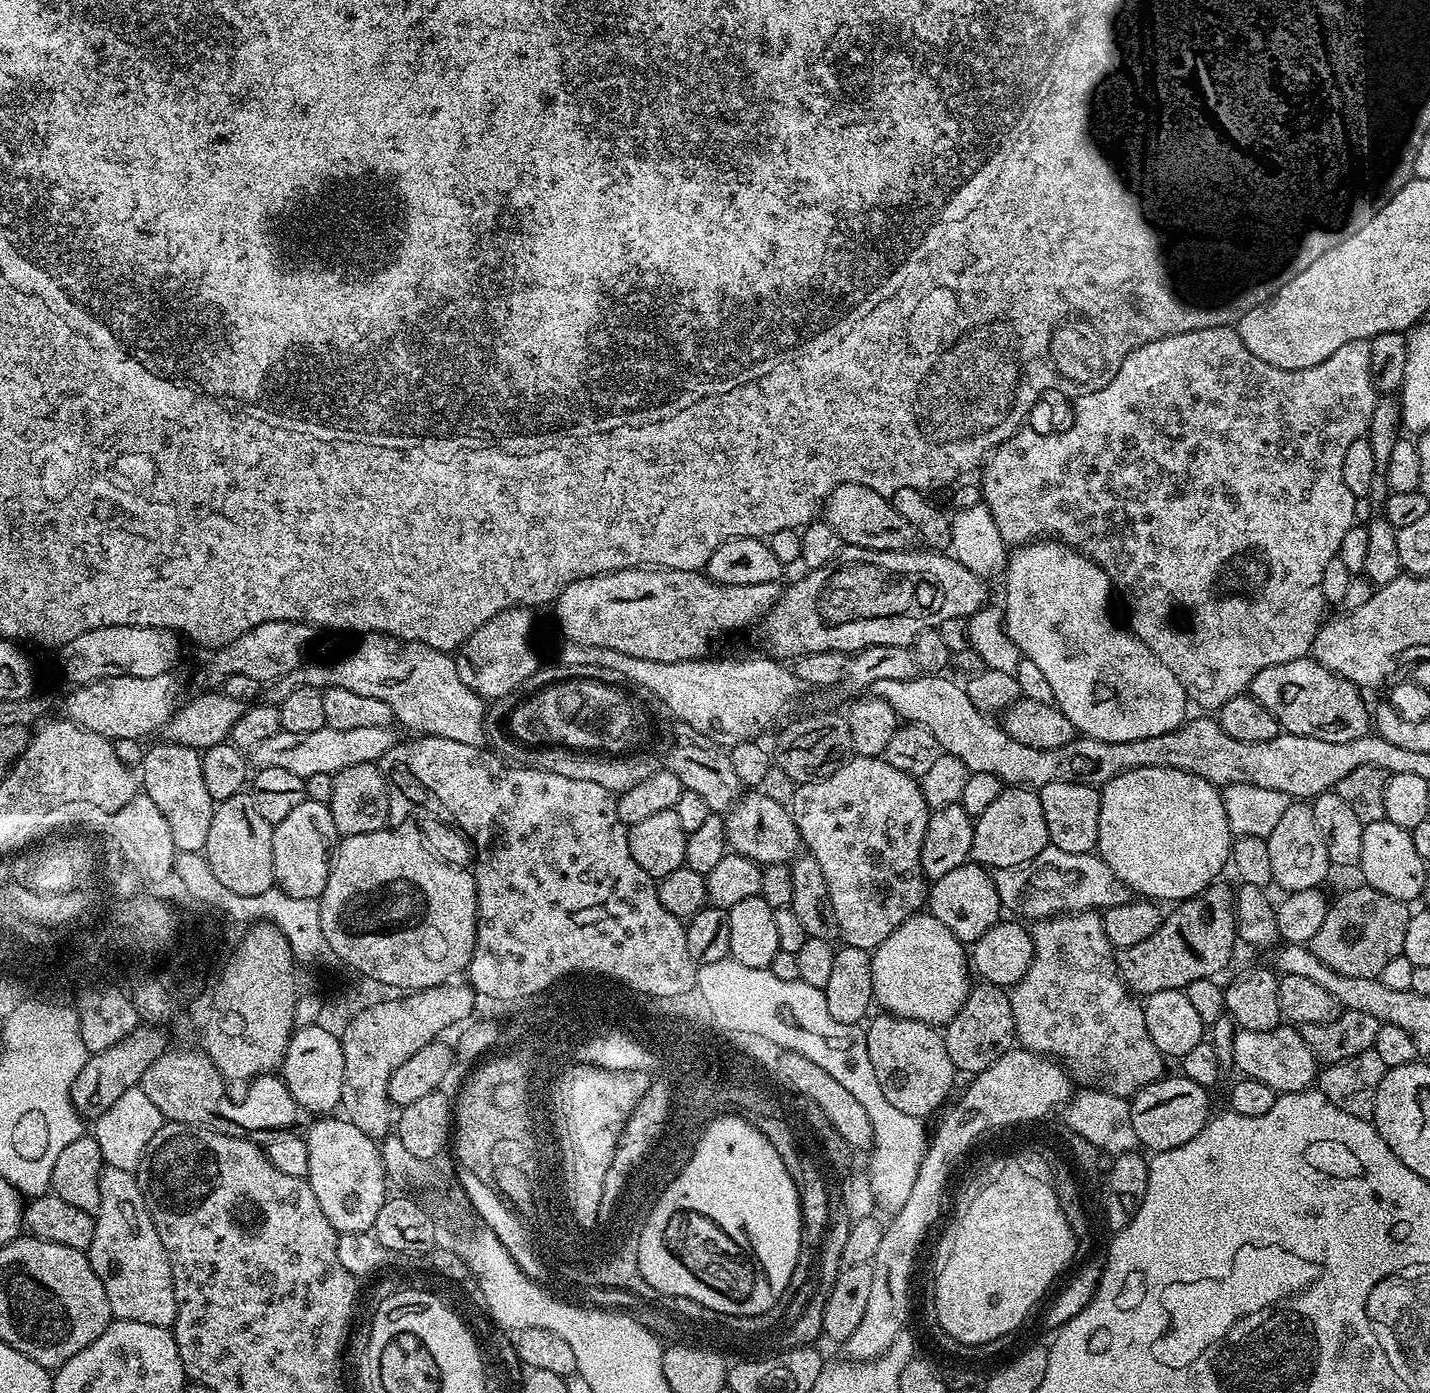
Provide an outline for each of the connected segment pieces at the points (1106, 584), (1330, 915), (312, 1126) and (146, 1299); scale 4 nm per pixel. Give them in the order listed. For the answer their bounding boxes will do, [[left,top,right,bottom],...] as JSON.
[[1002,538,1190,742],[1310,886,1412,978],[304,1118,390,1234],[86,1167,176,1329]]

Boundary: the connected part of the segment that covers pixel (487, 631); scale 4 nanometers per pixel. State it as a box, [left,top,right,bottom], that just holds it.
[455,608,542,702]

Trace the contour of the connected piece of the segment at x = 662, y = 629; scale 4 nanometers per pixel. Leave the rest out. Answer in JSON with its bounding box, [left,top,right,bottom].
[554,566,782,662]

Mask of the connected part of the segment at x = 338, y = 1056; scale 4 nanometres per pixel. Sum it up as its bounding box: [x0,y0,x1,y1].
[282,1023,344,1114]

